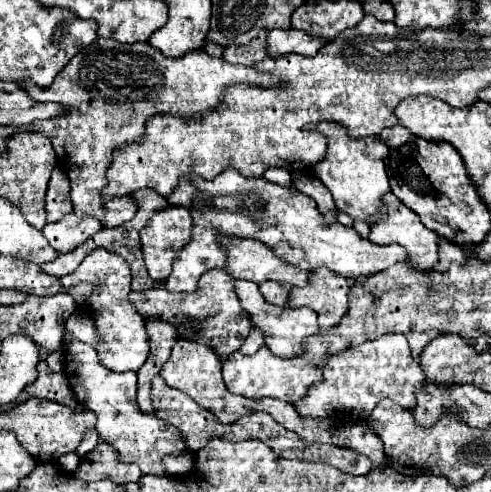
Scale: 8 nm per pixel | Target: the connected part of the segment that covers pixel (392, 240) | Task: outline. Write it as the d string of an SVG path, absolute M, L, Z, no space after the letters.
M387 192L383 196L383 206L387 210L387 216L385 218L377 218L375 222L371 222L371 230L369 230L369 240L373 244L379 244L379 246L387 246L387 244L401 244L407 252L409 252L409 258L419 266L419 268L431 268L435 262L437 262L437 234L429 228L425 228L421 222L419 222L419 216L409 210L403 202L399 202L399 198L395 198L395 194Z

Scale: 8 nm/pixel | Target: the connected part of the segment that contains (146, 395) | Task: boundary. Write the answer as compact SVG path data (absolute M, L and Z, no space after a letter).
M149 318L147 320L147 336L149 336L149 358L147 362L139 368L137 376L139 376L139 392L137 392L137 402L141 406L143 412L147 414L155 414L153 406L151 406L151 380L153 376L159 374L161 366L167 362L173 344L177 342L177 332L171 324L165 324L157 318Z

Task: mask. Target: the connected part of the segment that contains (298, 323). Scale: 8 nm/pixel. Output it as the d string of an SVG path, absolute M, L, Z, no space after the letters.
M237 280L235 282L235 290L237 290L237 298L241 300L243 310L249 314L251 318L251 326L253 328L261 328L263 336L265 336L265 344L271 348L273 354L281 356L281 358L291 358L291 356L299 356L301 350L301 342L307 336L313 336L319 332L317 326L317 316L309 310L309 308L289 308L289 306L275 306L271 302L267 302L261 292L259 286L255 282L247 282L247 280Z

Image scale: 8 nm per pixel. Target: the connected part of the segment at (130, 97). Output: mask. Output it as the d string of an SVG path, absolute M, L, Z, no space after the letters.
M99 38L79 50L49 88L35 86L35 82L15 84L27 90L35 102L59 102L67 110L59 118L35 122L33 126L25 126L25 130L31 128L51 140L59 168L65 170L71 180L73 212L77 216L87 214L97 218L103 228L115 228L135 216L137 204L131 202L129 196L101 196L101 188L107 184L105 172L111 164L113 150L125 146L125 142L141 140L145 122L153 114L171 112L183 118L205 116L215 110L227 82L275 86L271 74L255 72L251 66L229 64L223 58L211 58L203 50L187 52L183 58L167 58L151 48L149 42L121 44L111 38Z

